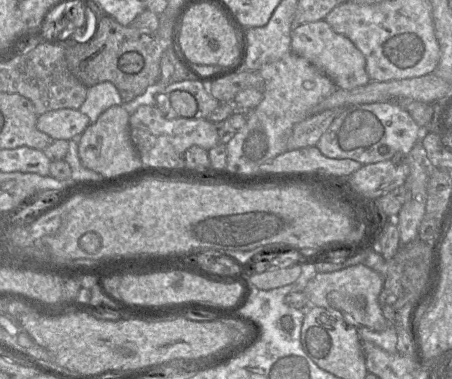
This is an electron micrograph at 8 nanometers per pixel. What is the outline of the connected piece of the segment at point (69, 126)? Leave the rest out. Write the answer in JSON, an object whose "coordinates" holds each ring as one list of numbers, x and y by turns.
{"coordinates":[[58,109,46,112,37,118,36,127,39,131,50,136,54,141,58,139,71,140,90,125,86,114,77,109]]}

